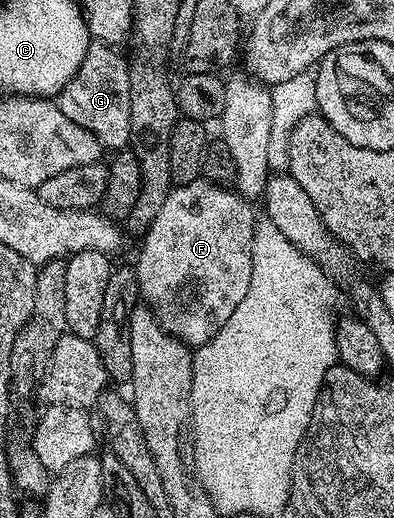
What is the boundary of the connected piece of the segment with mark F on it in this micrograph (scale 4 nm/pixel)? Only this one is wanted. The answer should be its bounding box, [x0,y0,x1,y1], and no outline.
[137,177,255,348]

